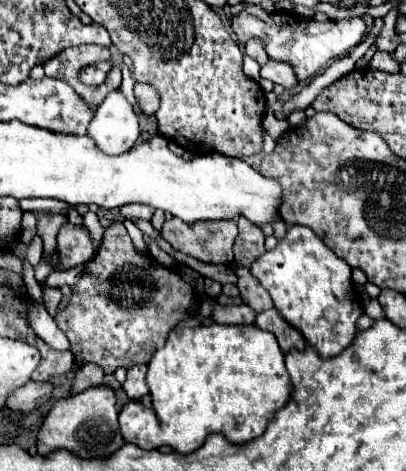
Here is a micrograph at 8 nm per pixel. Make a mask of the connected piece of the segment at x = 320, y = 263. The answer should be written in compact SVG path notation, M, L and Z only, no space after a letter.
M290 225L286 237L280 239L272 251L266 251L262 257L258 257L252 263L250 273L270 293L274 309L280 313L280 317L286 323L290 323L296 331L302 333L308 345L312 345L318 351L320 359L340 355L340 351L346 349L354 341L358 333L356 321L364 313L364 309L360 309L354 289L352 289L352 267L344 259L340 259L332 249L328 249L310 227Z

